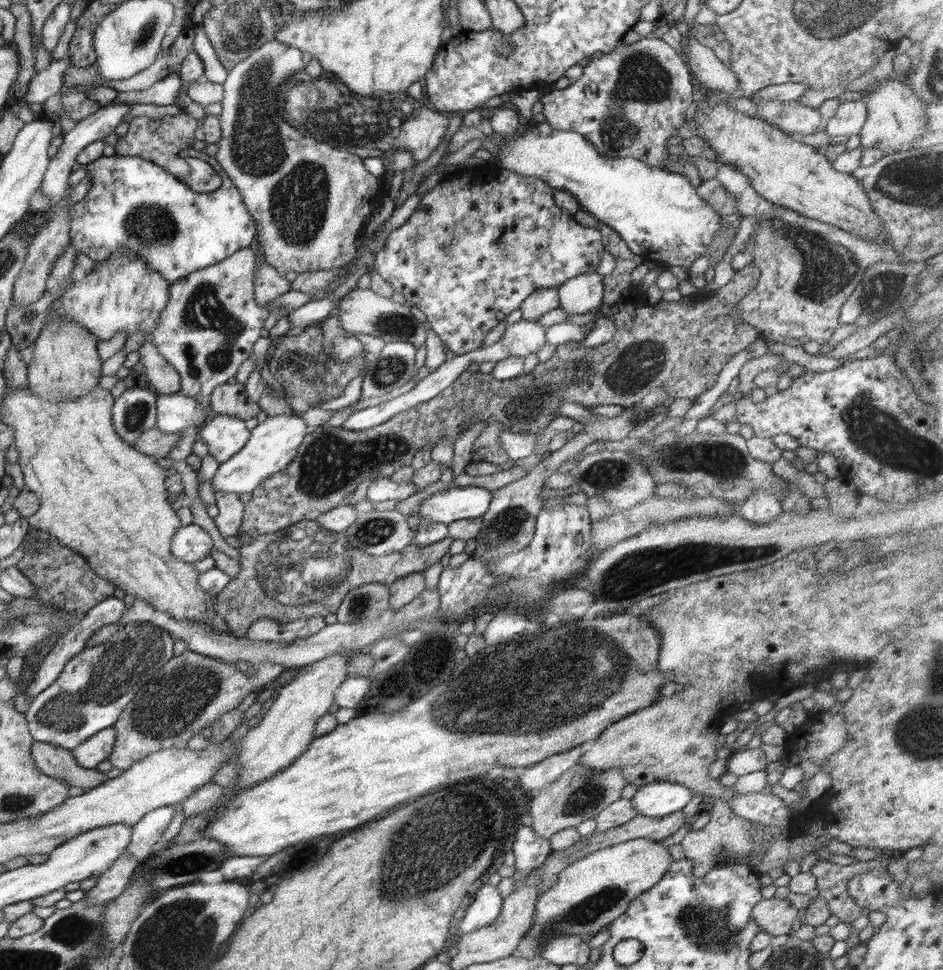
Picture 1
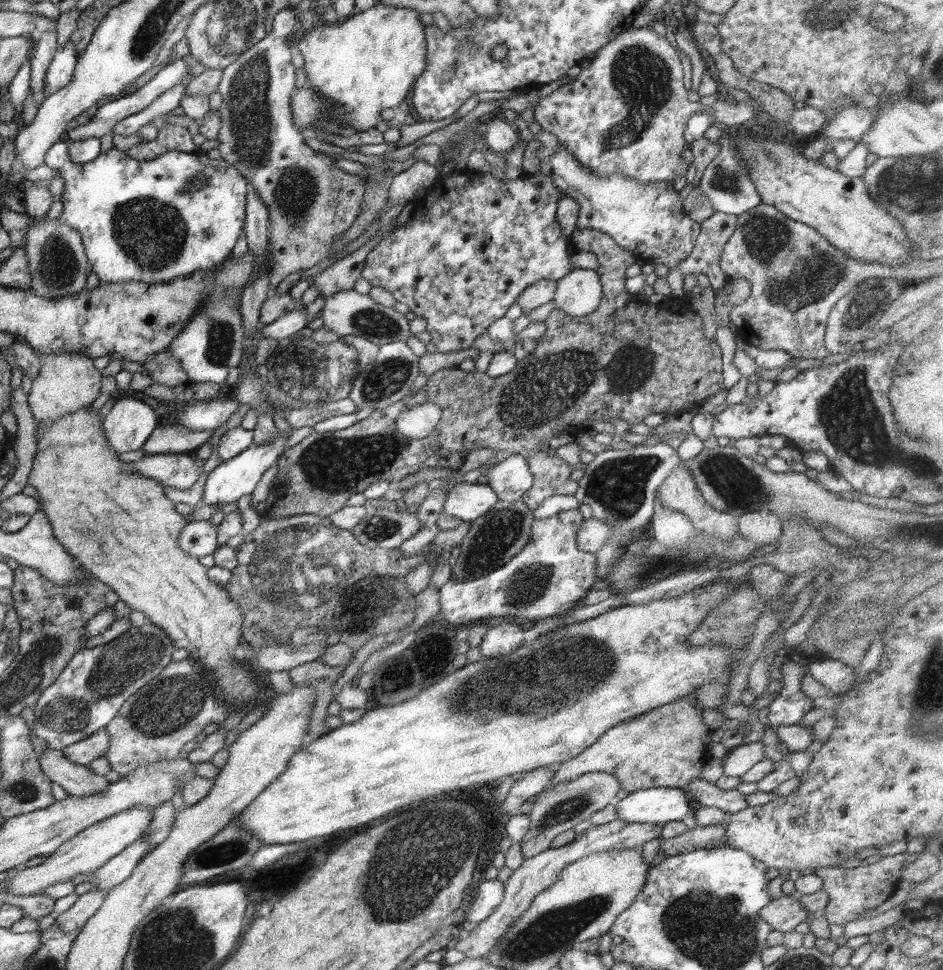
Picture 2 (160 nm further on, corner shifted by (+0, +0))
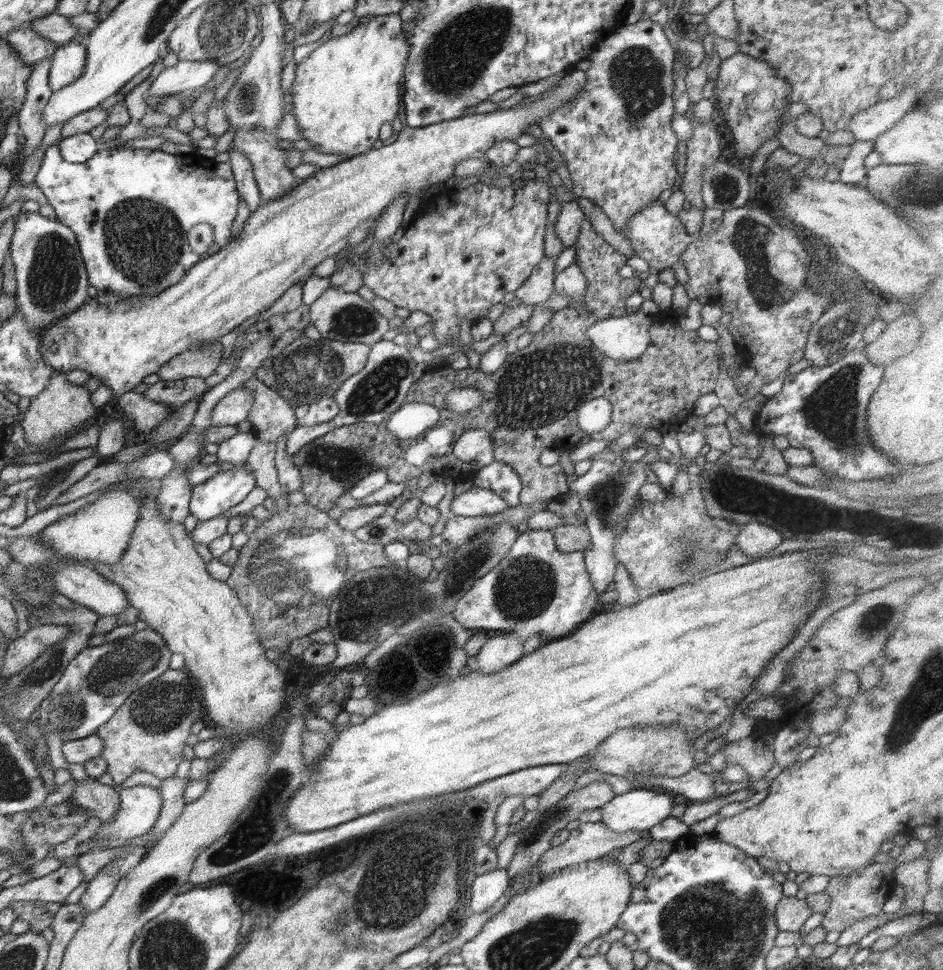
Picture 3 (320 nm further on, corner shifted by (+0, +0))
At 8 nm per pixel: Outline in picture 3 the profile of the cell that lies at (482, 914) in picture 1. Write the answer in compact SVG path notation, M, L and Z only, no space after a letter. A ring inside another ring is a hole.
M507 869L487 871L477 876L470 886L470 914L486 912L511 886Z

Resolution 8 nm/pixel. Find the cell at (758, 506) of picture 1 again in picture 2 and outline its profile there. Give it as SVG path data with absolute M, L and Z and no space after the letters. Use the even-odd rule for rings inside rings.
M766 510L741 514L738 518L739 534L752 542L775 543L782 536L781 521L778 515Z

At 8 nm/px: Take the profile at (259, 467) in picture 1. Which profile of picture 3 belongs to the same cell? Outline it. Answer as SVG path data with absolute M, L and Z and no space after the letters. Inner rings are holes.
M238 465L233 470L213 475L212 478L206 480L193 488L191 493L190 514L198 520L212 520L217 516L222 515L228 509L240 504L247 495L254 490L256 482L253 477L253 472L248 469L248 465Z

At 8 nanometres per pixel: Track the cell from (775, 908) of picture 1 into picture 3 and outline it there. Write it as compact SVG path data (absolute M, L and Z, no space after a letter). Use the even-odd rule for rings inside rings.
M784 897L774 910L774 920L781 932L801 933L800 929L813 915L805 900L797 897Z

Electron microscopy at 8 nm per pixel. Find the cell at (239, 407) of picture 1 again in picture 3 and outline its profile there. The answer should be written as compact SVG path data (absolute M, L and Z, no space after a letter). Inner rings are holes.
M194 376L176 380L160 379L155 384L150 384L142 394L151 401L162 403L173 410L194 396L200 398L207 390L205 379Z

